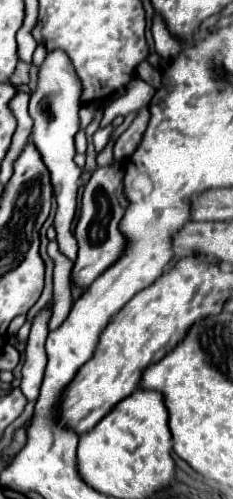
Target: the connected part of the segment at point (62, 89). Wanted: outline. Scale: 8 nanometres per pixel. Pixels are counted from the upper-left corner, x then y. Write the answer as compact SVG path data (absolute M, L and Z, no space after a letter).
M62 49L48 51L46 59L40 65L40 71L38 71L38 85L30 95L30 117L34 121L30 141L38 149L46 169L50 171L54 195L56 195L56 201L58 201L54 227L56 227L56 233L58 233L60 251L70 261L76 259L76 249L78 249L70 225L72 225L72 219L74 219L74 213L76 213L76 193L78 193L78 181L80 181L80 175L82 175L82 169L74 163L74 155L76 155L74 135L80 129L78 111L82 107L80 93L82 93L80 79L76 75L68 55Z

